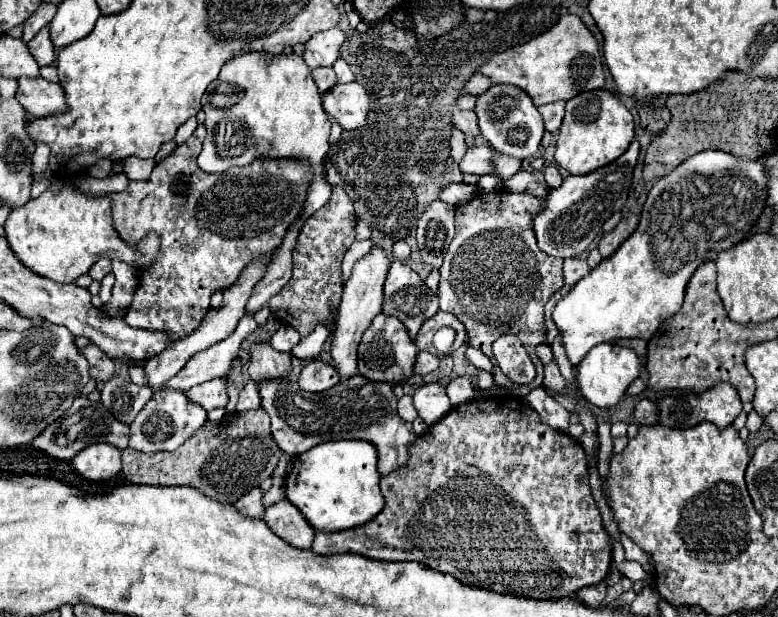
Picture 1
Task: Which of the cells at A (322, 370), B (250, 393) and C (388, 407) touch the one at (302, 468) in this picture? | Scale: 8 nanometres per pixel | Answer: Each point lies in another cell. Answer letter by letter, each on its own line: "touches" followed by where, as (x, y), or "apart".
A: apart
B: apart
C: touches (349, 439)

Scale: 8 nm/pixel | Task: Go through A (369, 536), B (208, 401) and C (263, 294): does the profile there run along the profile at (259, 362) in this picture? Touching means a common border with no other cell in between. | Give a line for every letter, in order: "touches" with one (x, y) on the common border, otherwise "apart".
A: apart
B: apart
C: apart

